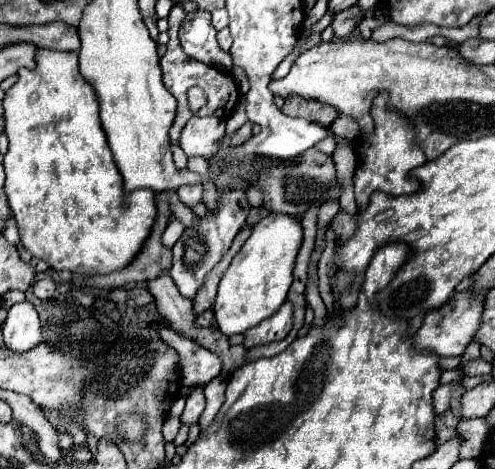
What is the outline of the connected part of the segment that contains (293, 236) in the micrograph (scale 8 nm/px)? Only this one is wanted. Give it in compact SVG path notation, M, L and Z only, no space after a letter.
M269 213L255 227L241 251L233 257L225 271L217 299L213 305L217 327L223 335L231 337L267 319L277 307L283 305L293 281L293 265L303 243L303 227L297 217L285 213Z

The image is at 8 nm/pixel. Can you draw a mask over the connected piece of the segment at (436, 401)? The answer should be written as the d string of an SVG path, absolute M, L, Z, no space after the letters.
M439 385L433 391L433 411L435 411L435 415L441 415L449 407L449 401L451 401L449 385Z

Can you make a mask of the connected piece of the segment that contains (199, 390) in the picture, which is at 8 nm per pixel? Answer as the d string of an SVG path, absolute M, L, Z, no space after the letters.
M193 387L191 395L187 397L187 407L181 415L181 423L187 423L187 425L193 425L197 423L199 415L203 413L205 409L205 395L203 395L203 387Z

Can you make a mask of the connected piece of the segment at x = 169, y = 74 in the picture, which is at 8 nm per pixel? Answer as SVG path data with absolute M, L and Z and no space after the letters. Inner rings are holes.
M173 5L171 13L169 13L169 43L167 43L167 53L161 57L161 69L163 69L163 83L167 87L167 91L177 99L177 115L175 115L175 121L169 129L169 137L177 143L179 141L179 135L181 135L181 129L185 127L185 123L193 117L193 115L199 115L199 117L207 117L207 115L217 115L217 117L229 117L231 111L235 109L237 105L237 99L239 99L239 91L237 91L237 85L233 81L233 77L229 73L223 73L219 69L215 69L213 65L207 65L207 63L201 63L193 57L189 57L187 53L183 53L181 49L181 43L179 43L179 37L177 37L177 31L179 31L179 25L181 21L185 19L185 11L181 5ZM191 87L199 87L203 89L203 93L207 95L207 103L191 113L189 109L189 103L187 103L187 91Z

